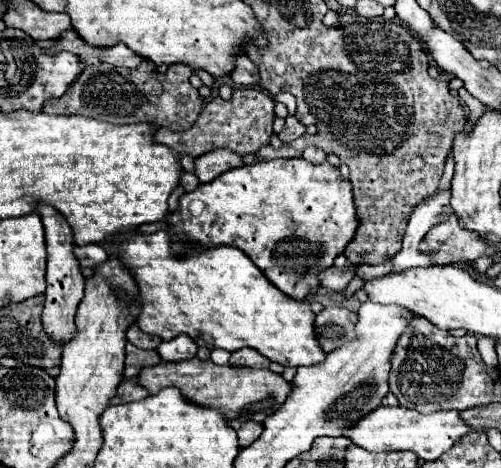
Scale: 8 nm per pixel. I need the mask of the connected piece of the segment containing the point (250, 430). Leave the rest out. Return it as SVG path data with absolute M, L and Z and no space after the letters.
M245 421L245 423L237 423L233 425L239 437L239 445L241 447L249 447L261 433L263 433L263 425L255 423L255 421Z

